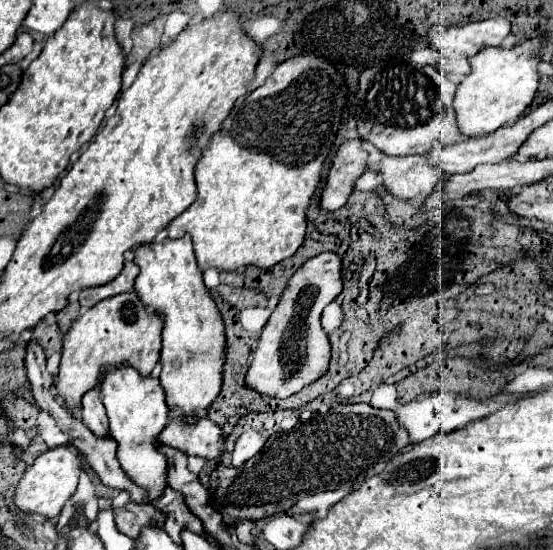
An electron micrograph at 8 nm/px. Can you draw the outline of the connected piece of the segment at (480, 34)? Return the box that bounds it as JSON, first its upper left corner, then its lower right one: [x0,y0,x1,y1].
[428,18,510,74]

